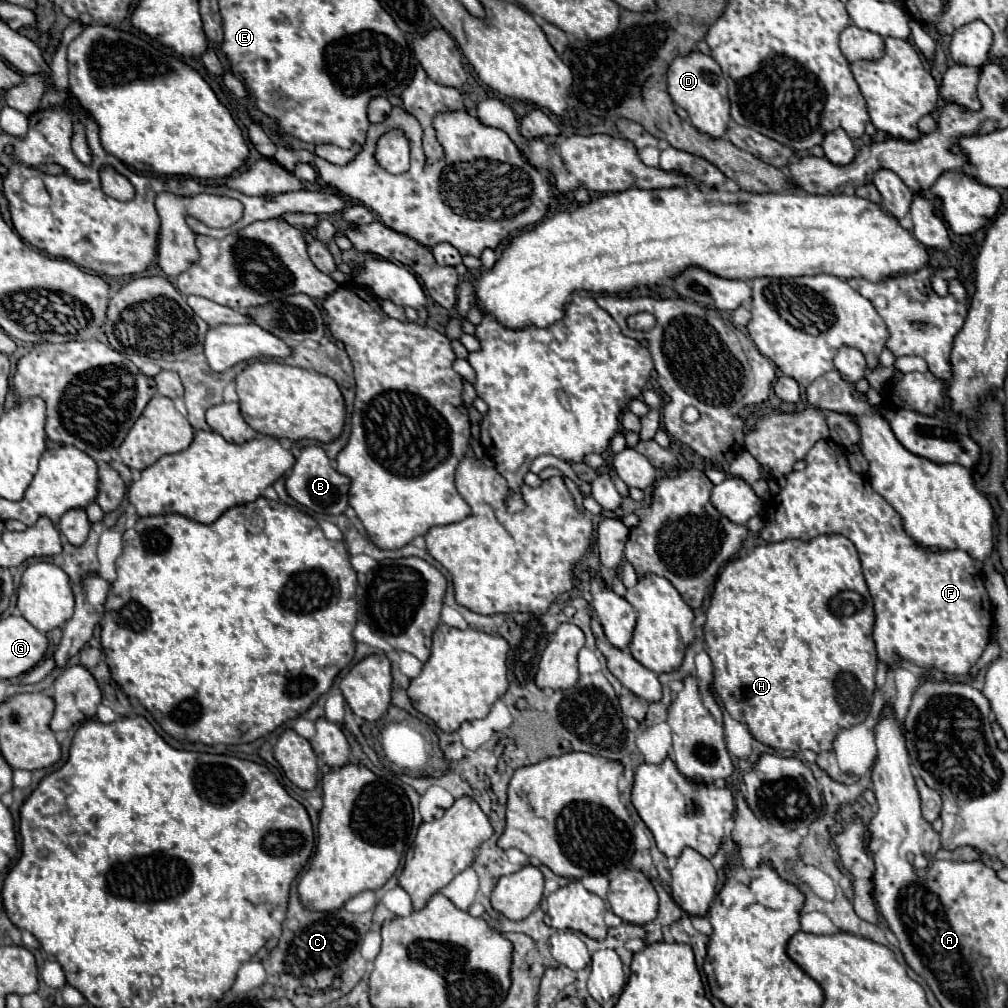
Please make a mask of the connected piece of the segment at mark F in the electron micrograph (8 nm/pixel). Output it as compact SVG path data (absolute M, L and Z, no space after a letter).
M832 439L818 441L808 451L806 469L792 471L786 477L786 487L778 493L776 503L770 503L772 517L760 531L762 539L812 539L826 533L848 537L858 549L874 601L878 659L890 667L904 659L950 675L968 673L990 643L994 623L980 569L964 551L930 553L916 545L904 533L898 513L872 489L864 475L850 469L846 451L834 445Z

